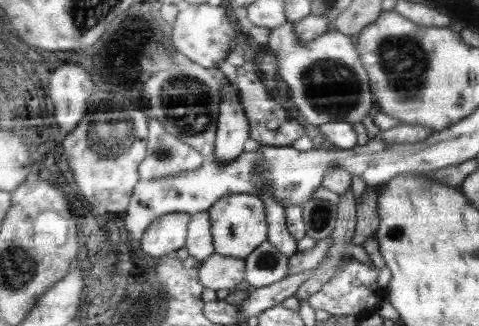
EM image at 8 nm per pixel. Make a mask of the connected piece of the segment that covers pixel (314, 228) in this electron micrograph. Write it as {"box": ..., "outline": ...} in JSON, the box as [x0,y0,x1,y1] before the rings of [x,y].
{"box":[301,198,338,240],"outline":[[[315,198],[301,205],[306,234],[313,240],[327,238],[335,228],[338,206],[331,201]]]}

